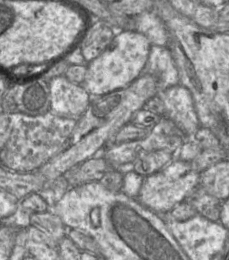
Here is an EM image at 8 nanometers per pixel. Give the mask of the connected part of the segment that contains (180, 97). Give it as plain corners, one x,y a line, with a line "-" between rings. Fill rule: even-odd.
181,84
159,91
157,96
163,102
164,116
172,120
182,131
185,140
201,127
191,92

